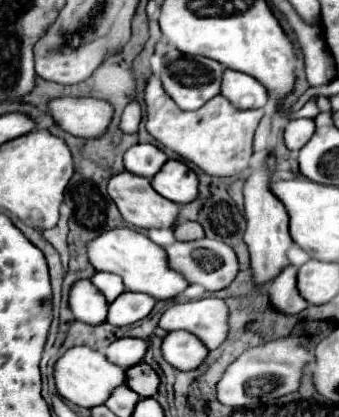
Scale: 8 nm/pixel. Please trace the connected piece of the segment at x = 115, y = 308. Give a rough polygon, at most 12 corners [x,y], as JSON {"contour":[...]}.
{"contour":[[122,292],[108,306],[108,322],[128,326],[154,308],[152,296]]}

